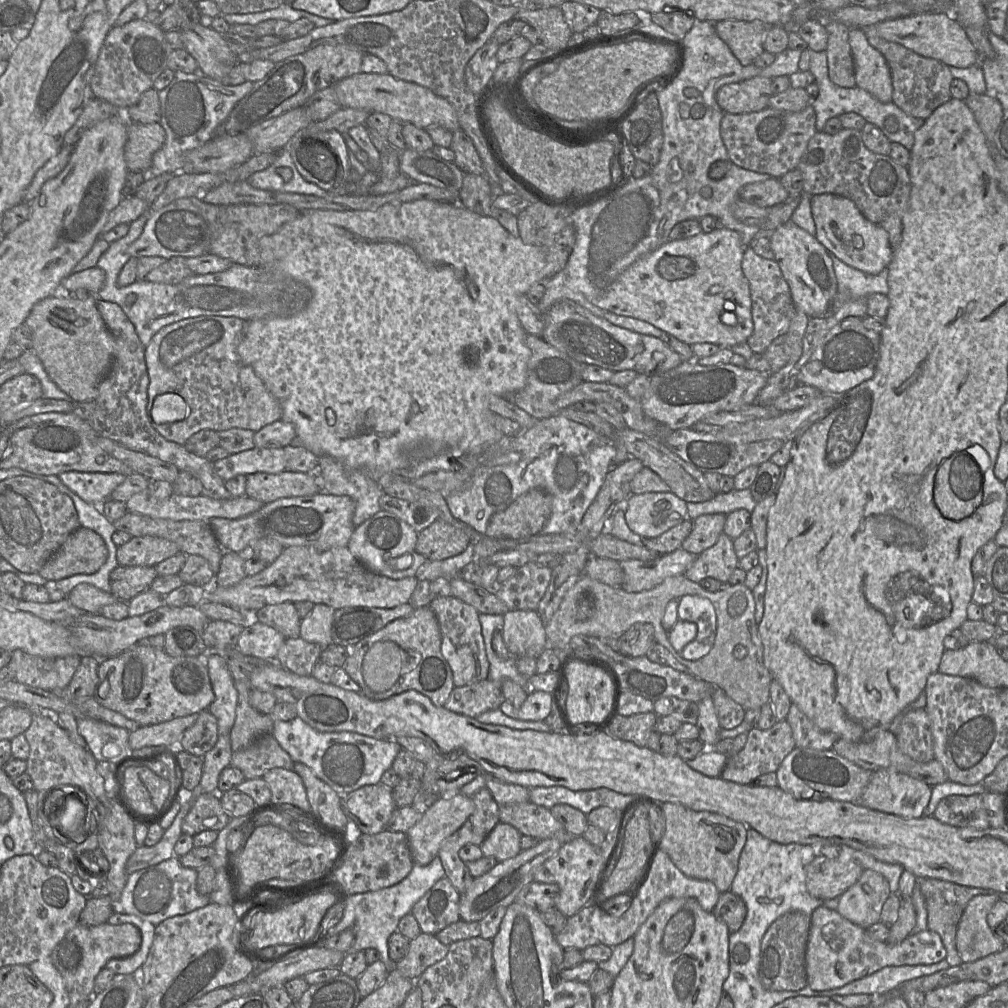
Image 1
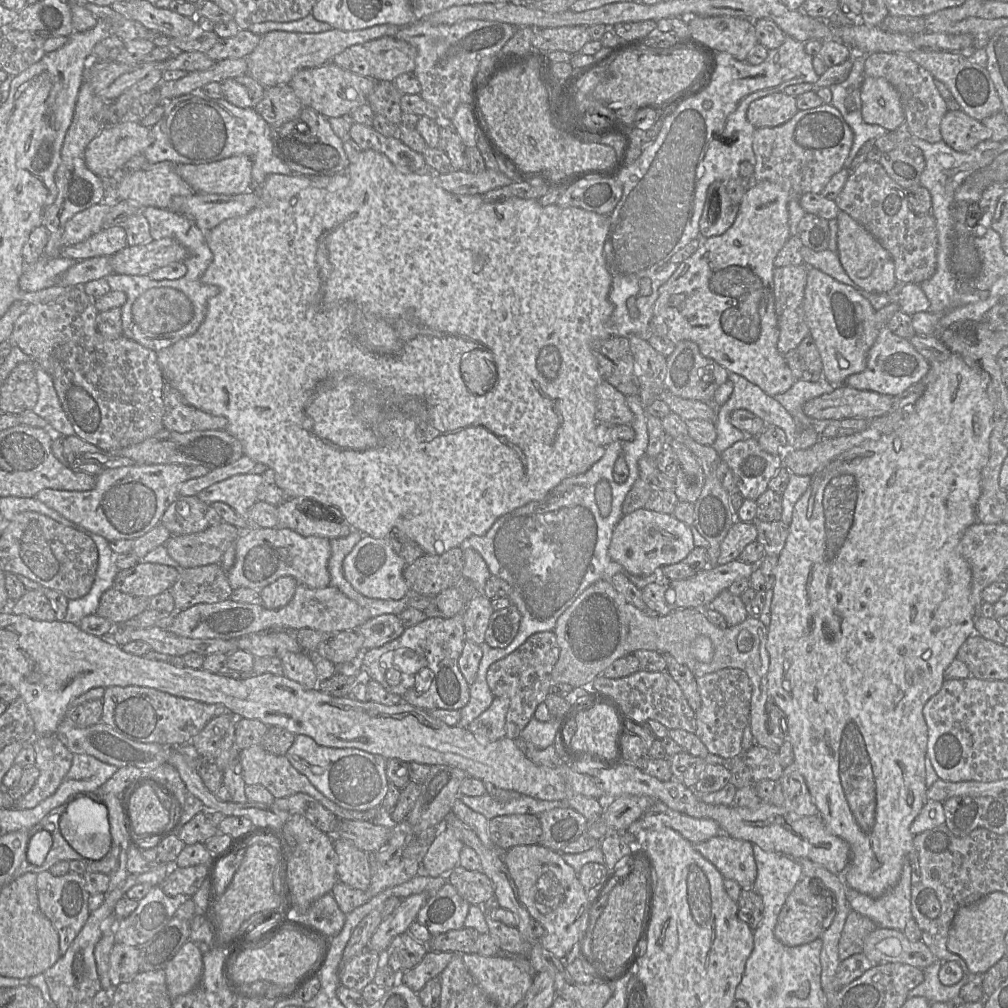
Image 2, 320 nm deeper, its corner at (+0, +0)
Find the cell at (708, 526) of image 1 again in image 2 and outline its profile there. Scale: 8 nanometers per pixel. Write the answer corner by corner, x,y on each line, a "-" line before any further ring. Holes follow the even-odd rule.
736,520
721,543
718,564
737,560
744,548
757,540
757,536
757,528
752,522

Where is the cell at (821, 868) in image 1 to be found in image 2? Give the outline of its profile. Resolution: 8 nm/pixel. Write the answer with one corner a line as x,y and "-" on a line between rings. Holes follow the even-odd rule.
801,876
778,915
774,928
775,938
788,947
800,946
814,941
821,937
824,931
823,921
834,908
834,894
830,890
829,892
815,893
811,890
810,878

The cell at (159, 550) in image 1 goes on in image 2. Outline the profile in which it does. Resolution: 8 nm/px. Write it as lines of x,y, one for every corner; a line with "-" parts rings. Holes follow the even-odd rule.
138,561
131,568
118,571
114,588
132,596
152,598
173,587
179,572
172,566

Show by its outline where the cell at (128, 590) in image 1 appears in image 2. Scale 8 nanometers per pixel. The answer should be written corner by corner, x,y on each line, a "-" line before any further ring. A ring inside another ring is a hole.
111,587
101,596
96,614
120,625
147,609
149,599
132,596

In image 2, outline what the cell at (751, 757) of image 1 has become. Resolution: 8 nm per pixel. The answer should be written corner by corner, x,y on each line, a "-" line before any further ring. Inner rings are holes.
758,744
741,754
744,763
750,768
755,783
765,779
780,780
784,768
781,766
778,753

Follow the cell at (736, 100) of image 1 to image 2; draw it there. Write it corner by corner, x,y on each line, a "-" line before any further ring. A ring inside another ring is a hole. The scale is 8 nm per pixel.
778,92
752,101
746,116
757,129
780,126
793,118
797,112
796,98

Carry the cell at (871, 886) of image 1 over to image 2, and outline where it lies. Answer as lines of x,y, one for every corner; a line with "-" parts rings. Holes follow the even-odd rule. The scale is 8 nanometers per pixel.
851,910
846,918
838,945
840,961
863,952
865,938
876,928
872,920

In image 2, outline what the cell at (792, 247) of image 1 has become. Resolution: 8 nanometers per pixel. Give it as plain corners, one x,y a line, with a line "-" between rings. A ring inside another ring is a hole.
810,268
804,292
803,310
810,329
810,336
814,339
820,352
823,373
828,382
835,386
845,385
845,380
850,375
866,369
868,353
878,337
879,330
875,327
876,310
865,297
854,288
838,282
824,272

